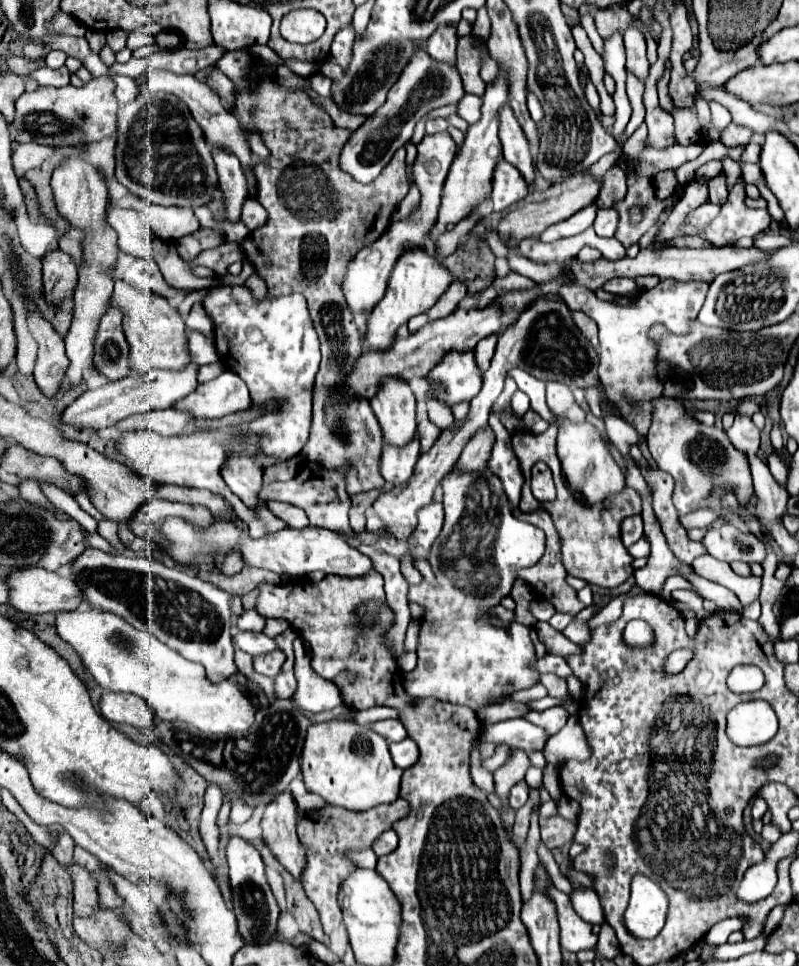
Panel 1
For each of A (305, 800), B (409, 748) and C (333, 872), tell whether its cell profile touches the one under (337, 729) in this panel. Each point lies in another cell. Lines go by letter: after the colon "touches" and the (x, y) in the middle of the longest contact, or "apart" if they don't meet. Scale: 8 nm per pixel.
A: touches (318, 795)
B: touches (392, 760)
C: touches (361, 810)

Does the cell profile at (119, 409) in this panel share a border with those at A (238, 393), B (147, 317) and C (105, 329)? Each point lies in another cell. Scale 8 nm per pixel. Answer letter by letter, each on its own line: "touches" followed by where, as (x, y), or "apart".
A: touches (185, 396)
B: touches (163, 369)
C: touches (121, 378)

